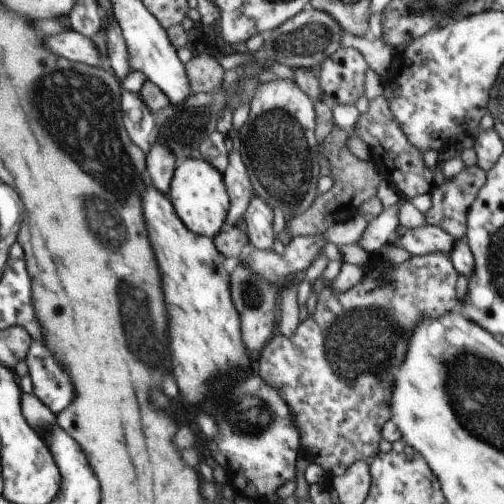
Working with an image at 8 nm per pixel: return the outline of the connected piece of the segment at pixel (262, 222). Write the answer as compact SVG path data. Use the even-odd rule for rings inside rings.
M253 197L246 213L243 215L243 222L247 227L249 236L248 245L256 249L272 249L274 244L274 232L272 229L273 211L266 201L260 197Z

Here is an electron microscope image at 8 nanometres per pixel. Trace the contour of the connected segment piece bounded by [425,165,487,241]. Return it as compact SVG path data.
M465 166L461 172L429 193L432 207L425 213L427 225L436 225L448 232L456 241L462 241L467 232L467 213L487 174L482 168Z

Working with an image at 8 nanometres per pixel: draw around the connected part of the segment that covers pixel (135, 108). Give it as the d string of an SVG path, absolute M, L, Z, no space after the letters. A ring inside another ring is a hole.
M124 92L122 116L126 120L126 132L130 132L130 140L134 140L134 145L147 154L156 133L156 118L138 93Z

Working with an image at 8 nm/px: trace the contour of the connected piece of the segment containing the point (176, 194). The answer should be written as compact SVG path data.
M188 158L181 162L174 172L168 198L177 216L192 233L213 240L224 230L230 205L229 197L223 174L213 168L208 161Z

